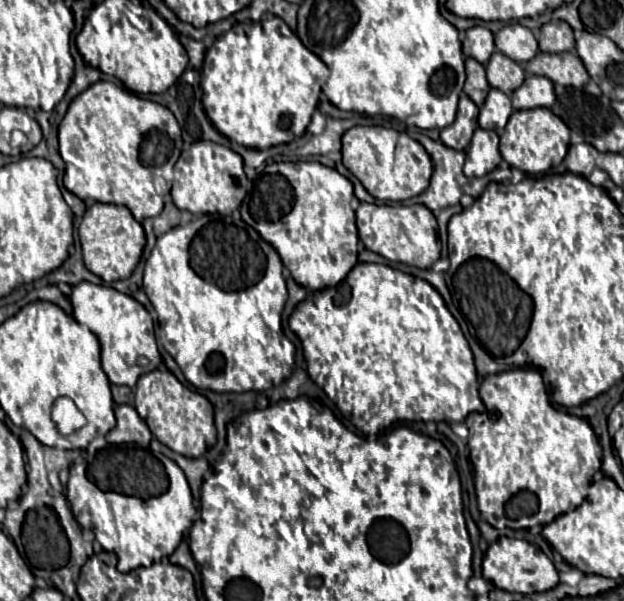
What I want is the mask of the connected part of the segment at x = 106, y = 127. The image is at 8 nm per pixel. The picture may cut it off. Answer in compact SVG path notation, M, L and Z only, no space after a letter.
M109 80L91 84L85 92L75 96L59 124L59 154L65 160L65 188L81 200L91 198L95 202L127 206L139 222L159 216L163 212L163 198L155 192L153 176L139 162L137 152L145 130L163 130L163 126L169 138L181 138L181 128L169 108L131 94Z

